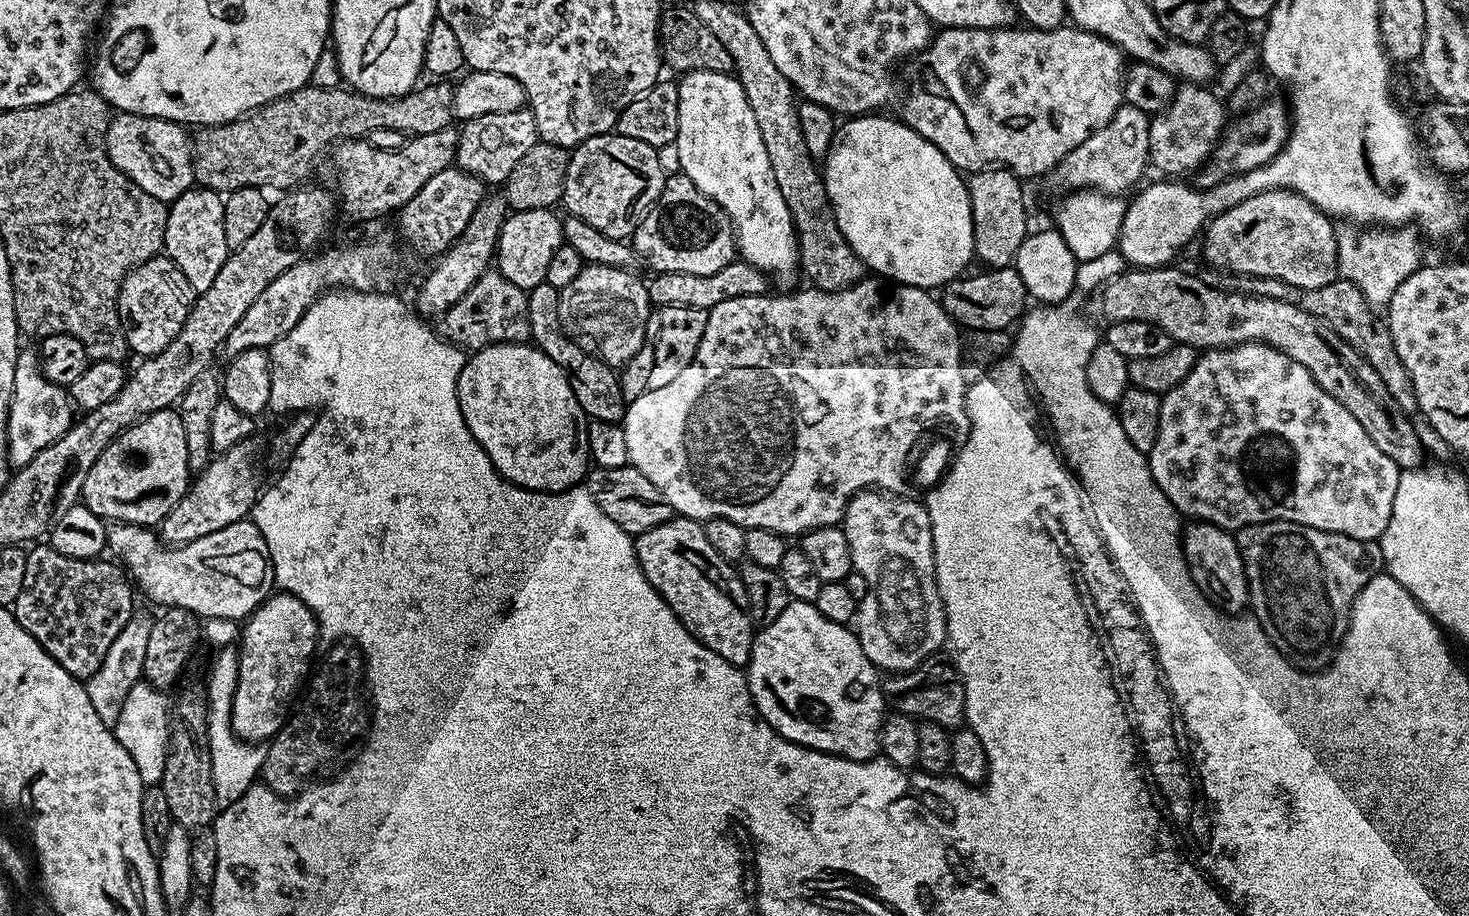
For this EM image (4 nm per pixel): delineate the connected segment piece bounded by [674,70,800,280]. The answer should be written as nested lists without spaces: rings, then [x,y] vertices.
[[[698,70],[683,73],[678,83],[678,134],[674,151],[680,159],[679,171],[688,176],[704,196],[713,200],[728,215],[732,227],[736,229],[739,259],[772,278],[777,276],[780,280],[788,280],[792,275],[797,275],[800,255],[796,249],[792,215],[786,206],[786,198],[782,198],[782,190],[778,190],[774,170],[770,170],[766,142],[762,142],[758,122],[754,122],[754,110],[750,110],[750,102],[746,102],[746,94],[739,80],[727,72]]]

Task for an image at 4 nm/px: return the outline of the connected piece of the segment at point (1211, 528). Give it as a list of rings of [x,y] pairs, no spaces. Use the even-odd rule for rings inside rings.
[[[1205,520],[1189,523],[1182,532],[1184,561],[1196,589],[1208,597],[1221,612],[1240,614],[1249,607],[1248,579],[1242,566],[1242,554],[1236,545],[1236,537],[1227,528],[1207,524]]]

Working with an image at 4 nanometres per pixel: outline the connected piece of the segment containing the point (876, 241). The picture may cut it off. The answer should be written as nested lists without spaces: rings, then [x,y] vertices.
[[[884,114],[853,116],[845,119],[837,127],[832,144],[822,160],[822,175],[828,201],[832,203],[832,213],[838,222],[838,230],[842,230],[846,242],[850,242],[854,254],[858,254],[858,258],[863,262],[865,269],[872,271],[873,268],[877,272],[873,272],[877,277],[887,278],[889,281],[898,284],[909,284],[915,288],[936,290],[957,279],[967,269],[964,267],[970,262],[973,263],[974,260],[974,226],[972,225],[972,207],[968,197],[968,185],[965,177],[944,157],[942,150],[938,150],[938,146],[934,146],[929,140],[922,138],[903,120],[899,118],[891,120],[888,116],[880,115]]]

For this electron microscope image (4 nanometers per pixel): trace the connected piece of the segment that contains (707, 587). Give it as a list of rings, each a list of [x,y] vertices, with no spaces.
[[[677,515],[675,518],[662,522],[650,530],[639,533],[634,540],[636,557],[644,577],[654,586],[654,590],[674,610],[676,619],[691,634],[693,640],[705,644],[714,654],[726,658],[726,662],[735,668],[743,669],[750,658],[754,625],[752,617],[744,601],[744,587],[740,581],[737,569],[729,561],[722,559],[718,550],[706,542],[704,525],[699,520],[689,520],[686,516]]]

